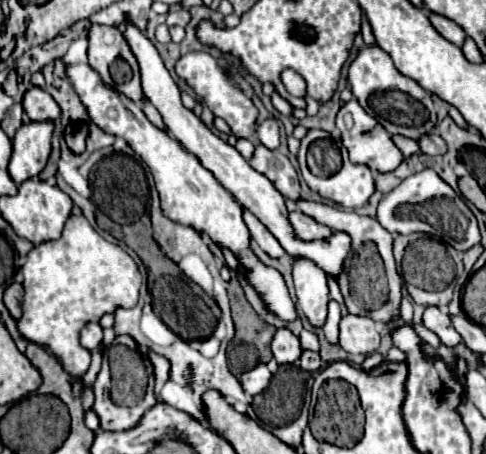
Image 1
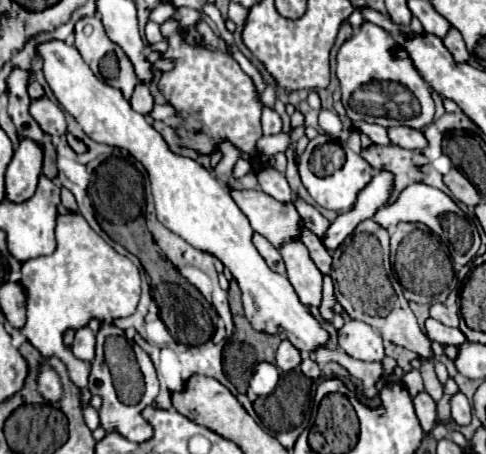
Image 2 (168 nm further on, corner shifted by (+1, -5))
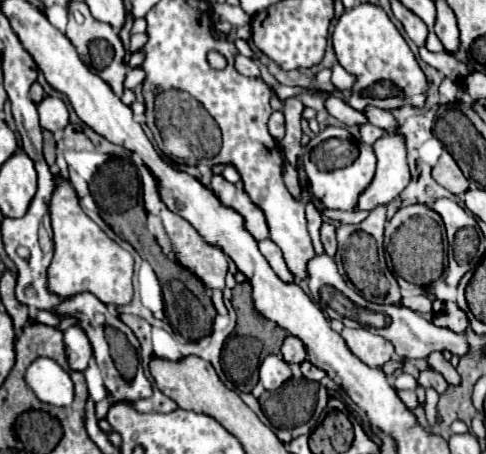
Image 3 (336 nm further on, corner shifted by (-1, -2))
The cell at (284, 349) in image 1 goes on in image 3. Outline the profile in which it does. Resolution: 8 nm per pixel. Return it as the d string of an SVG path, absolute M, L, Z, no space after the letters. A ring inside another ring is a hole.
M293 335L285 337L281 353L283 353L285 363L303 363L305 357L307 357L307 353L303 349L303 343L297 337L293 337Z

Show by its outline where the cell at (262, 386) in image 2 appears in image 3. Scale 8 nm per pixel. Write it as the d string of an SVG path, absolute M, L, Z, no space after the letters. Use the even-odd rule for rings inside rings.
M269 355L259 367L259 381L267 391L279 389L291 377L289 365L279 355Z

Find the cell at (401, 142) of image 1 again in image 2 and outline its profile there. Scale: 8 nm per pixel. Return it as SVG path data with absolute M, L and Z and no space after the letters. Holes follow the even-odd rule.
M357 120L357 122L353 122L353 128L359 134L365 134L373 144L389 144L387 130L383 126L379 126L379 124L365 124L363 120Z

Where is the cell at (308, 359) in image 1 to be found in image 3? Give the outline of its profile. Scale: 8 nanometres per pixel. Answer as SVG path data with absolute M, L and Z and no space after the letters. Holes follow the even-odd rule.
M303 361L303 363L301 363L301 373L303 373L307 379L316 382L320 382L321 379L325 377L325 371L319 369L319 367L315 367L315 365L311 365L309 361Z

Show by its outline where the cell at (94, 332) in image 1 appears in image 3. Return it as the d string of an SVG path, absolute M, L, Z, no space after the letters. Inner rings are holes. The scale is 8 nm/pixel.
M69 327L65 331L65 351L67 351L67 359L69 359L69 367L75 371L83 371L89 363L89 359L93 357L93 349L91 343L85 335L85 331L81 327Z

